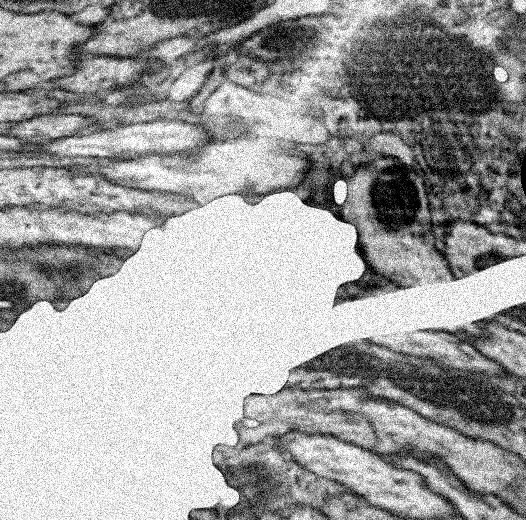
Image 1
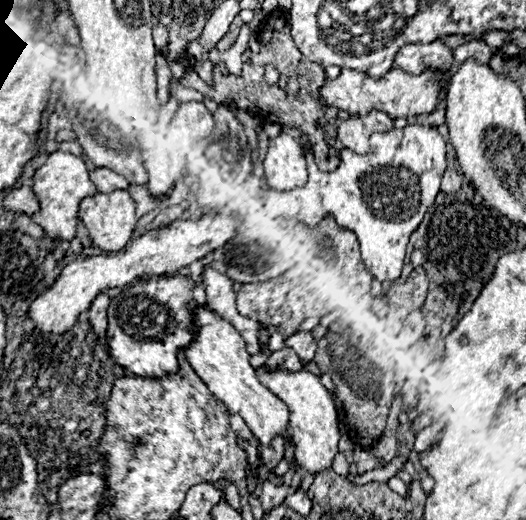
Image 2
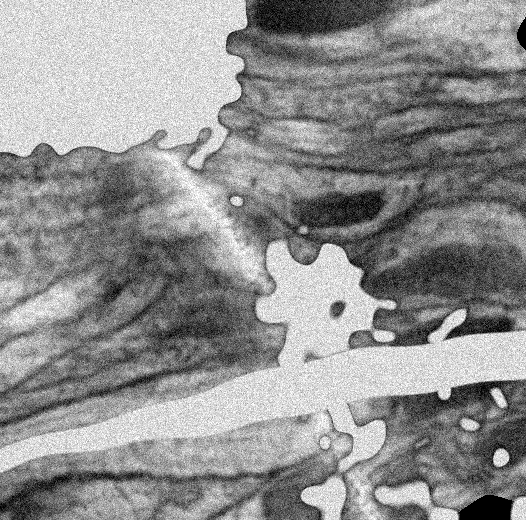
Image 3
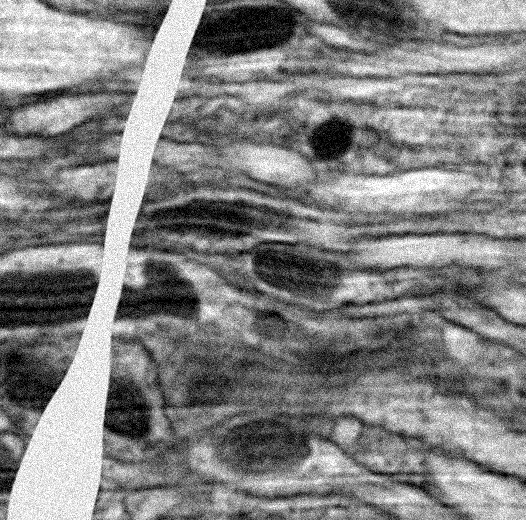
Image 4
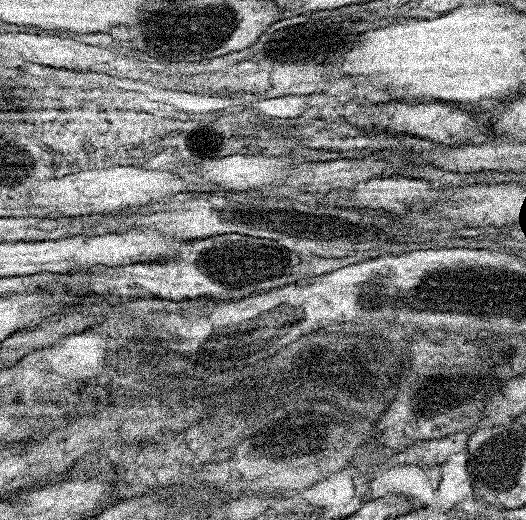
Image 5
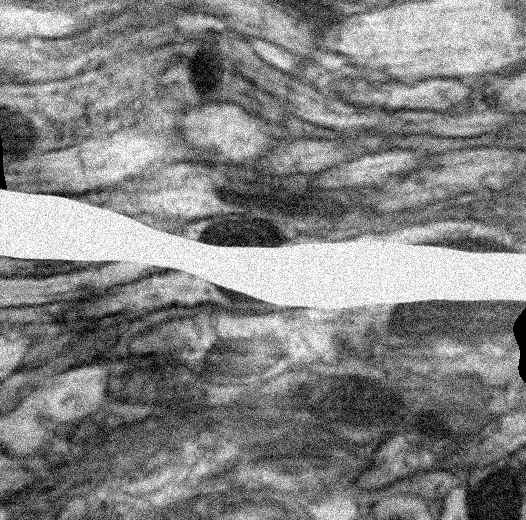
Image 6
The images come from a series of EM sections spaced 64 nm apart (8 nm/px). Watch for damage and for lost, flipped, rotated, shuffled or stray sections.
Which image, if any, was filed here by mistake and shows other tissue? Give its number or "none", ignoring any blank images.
2

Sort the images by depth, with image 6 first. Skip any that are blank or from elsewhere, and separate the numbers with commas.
6, 5, 4, 3, 1

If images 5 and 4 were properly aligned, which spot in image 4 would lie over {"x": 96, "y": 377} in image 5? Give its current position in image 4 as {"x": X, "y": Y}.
{"x": 449, "y": 370}

